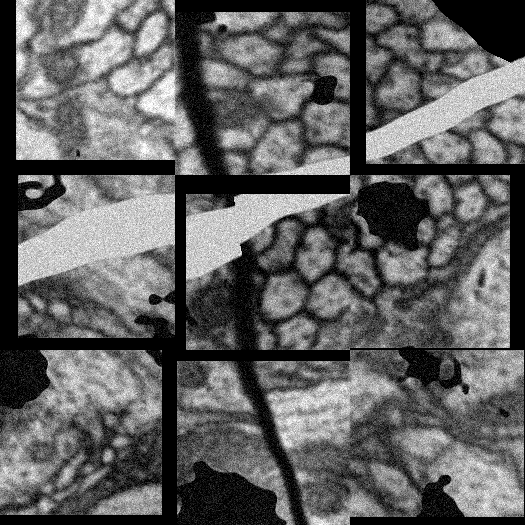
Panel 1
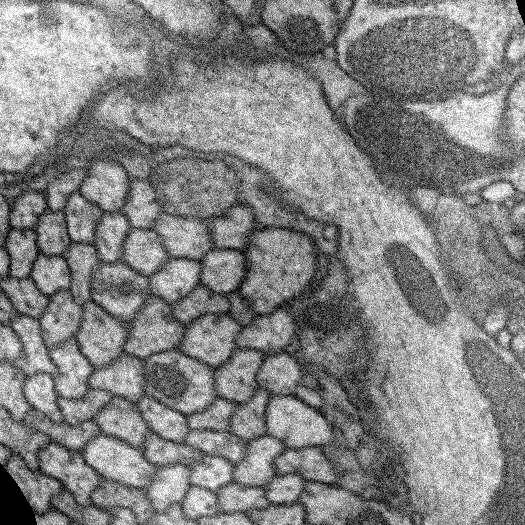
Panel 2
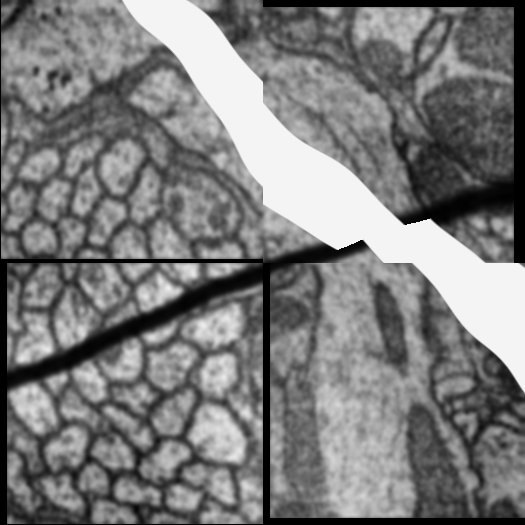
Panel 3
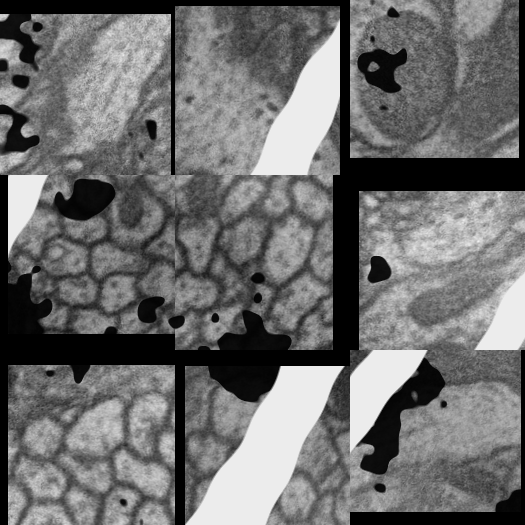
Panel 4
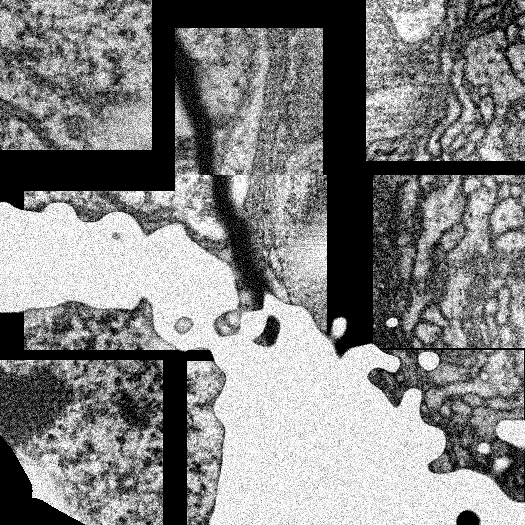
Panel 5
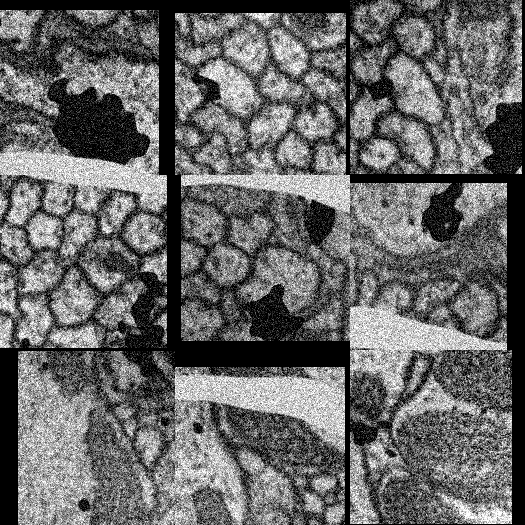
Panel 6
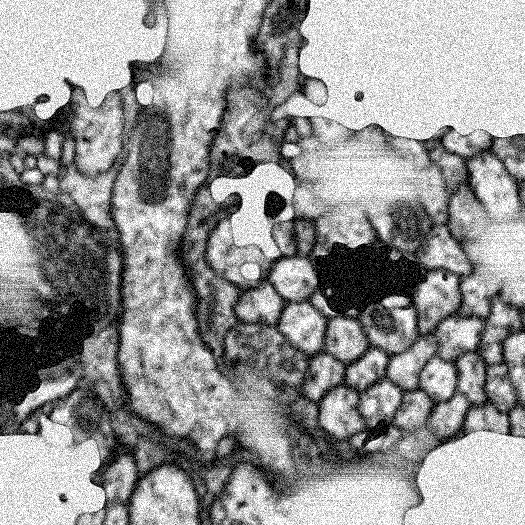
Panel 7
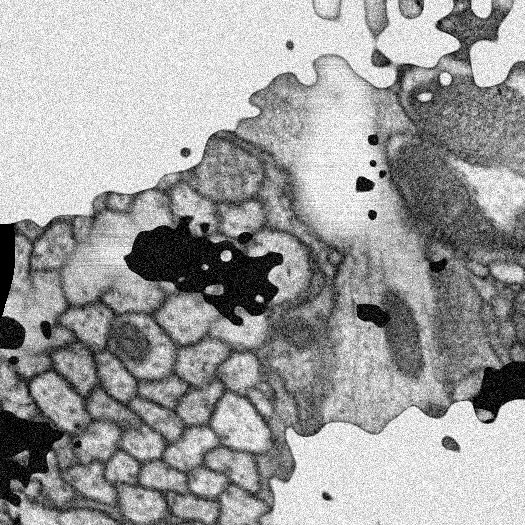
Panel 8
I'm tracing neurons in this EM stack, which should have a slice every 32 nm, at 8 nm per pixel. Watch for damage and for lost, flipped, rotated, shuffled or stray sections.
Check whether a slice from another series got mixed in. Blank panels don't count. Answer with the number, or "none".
5

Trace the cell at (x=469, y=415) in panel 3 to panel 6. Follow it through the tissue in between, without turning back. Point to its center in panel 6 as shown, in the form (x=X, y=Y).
(x=149, y=444)

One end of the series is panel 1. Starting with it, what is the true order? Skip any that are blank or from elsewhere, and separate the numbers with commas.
1, 4, 7, 6, 2, 8, 3

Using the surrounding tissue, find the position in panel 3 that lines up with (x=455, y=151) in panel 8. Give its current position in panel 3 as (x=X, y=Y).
(x=471, y=169)

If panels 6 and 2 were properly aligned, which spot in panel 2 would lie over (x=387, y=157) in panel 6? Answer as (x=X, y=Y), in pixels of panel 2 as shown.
(x=295, y=488)

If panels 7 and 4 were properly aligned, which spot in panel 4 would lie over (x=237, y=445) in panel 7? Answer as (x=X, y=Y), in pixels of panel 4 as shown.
(x=79, y=173)

